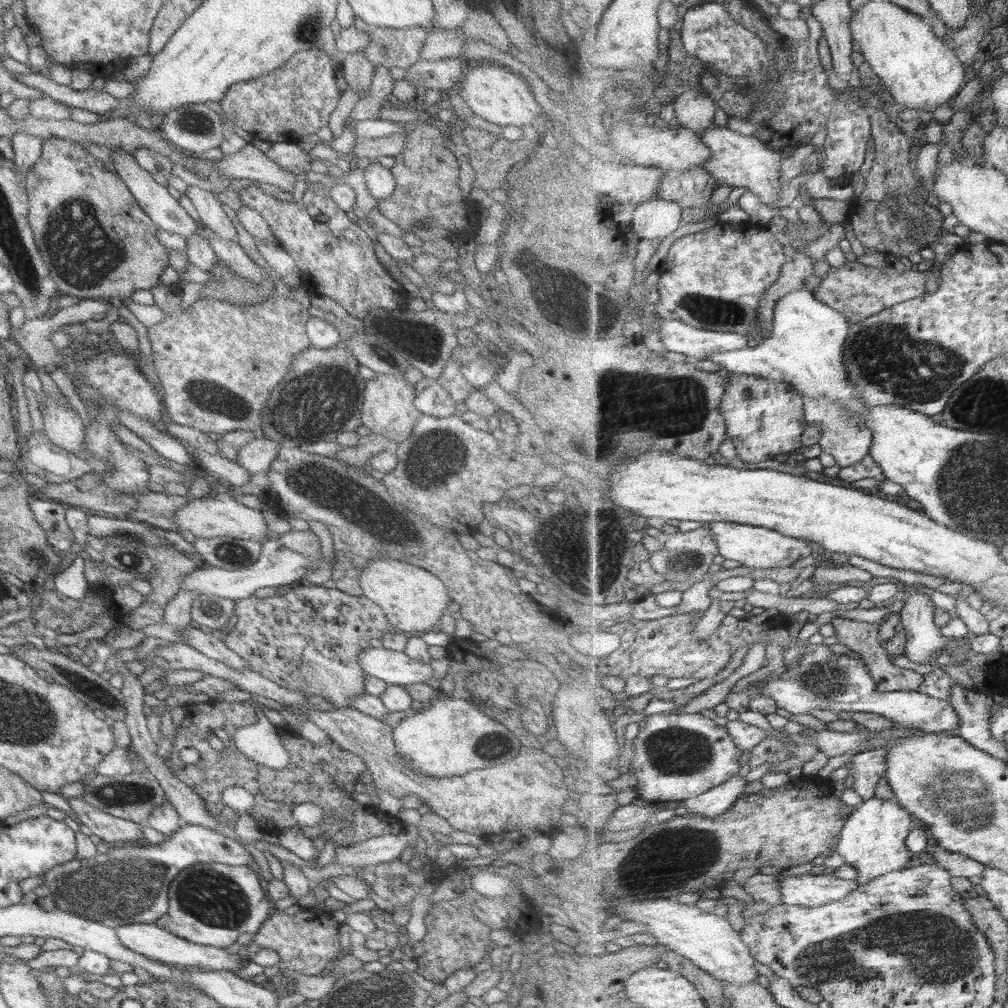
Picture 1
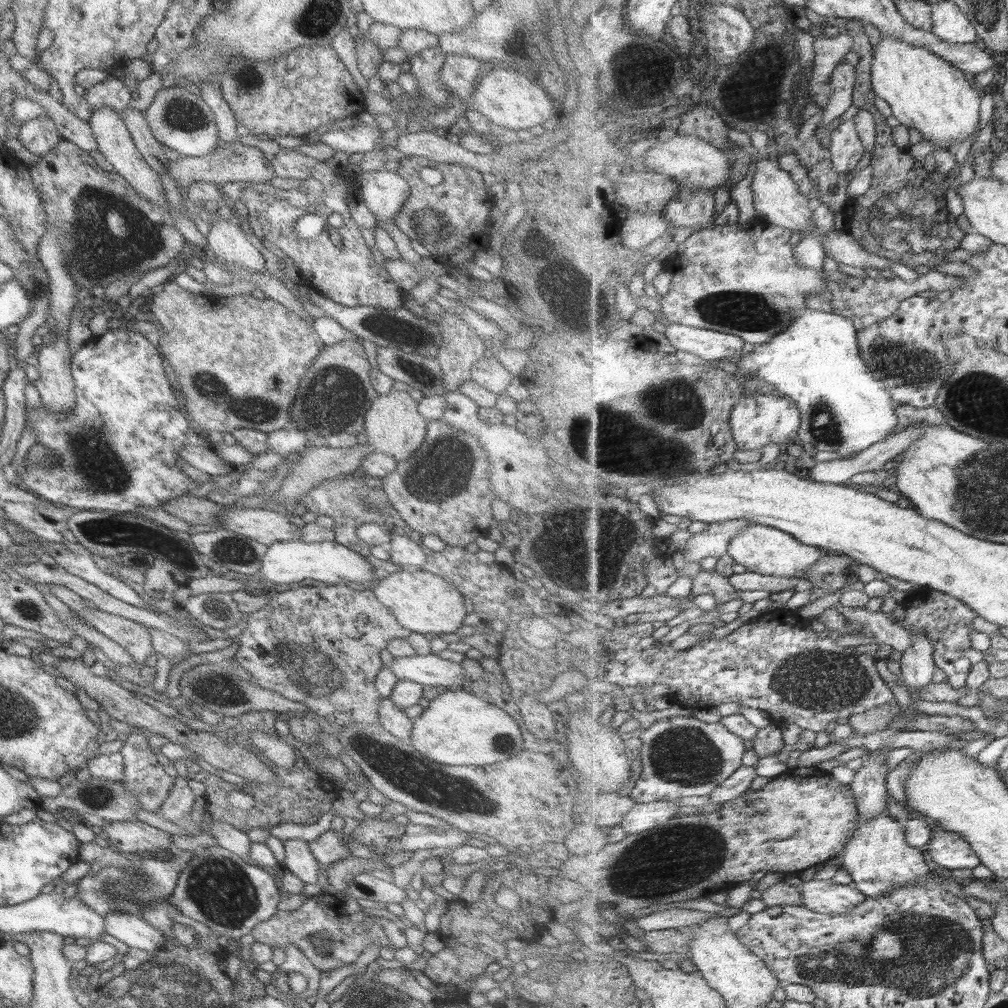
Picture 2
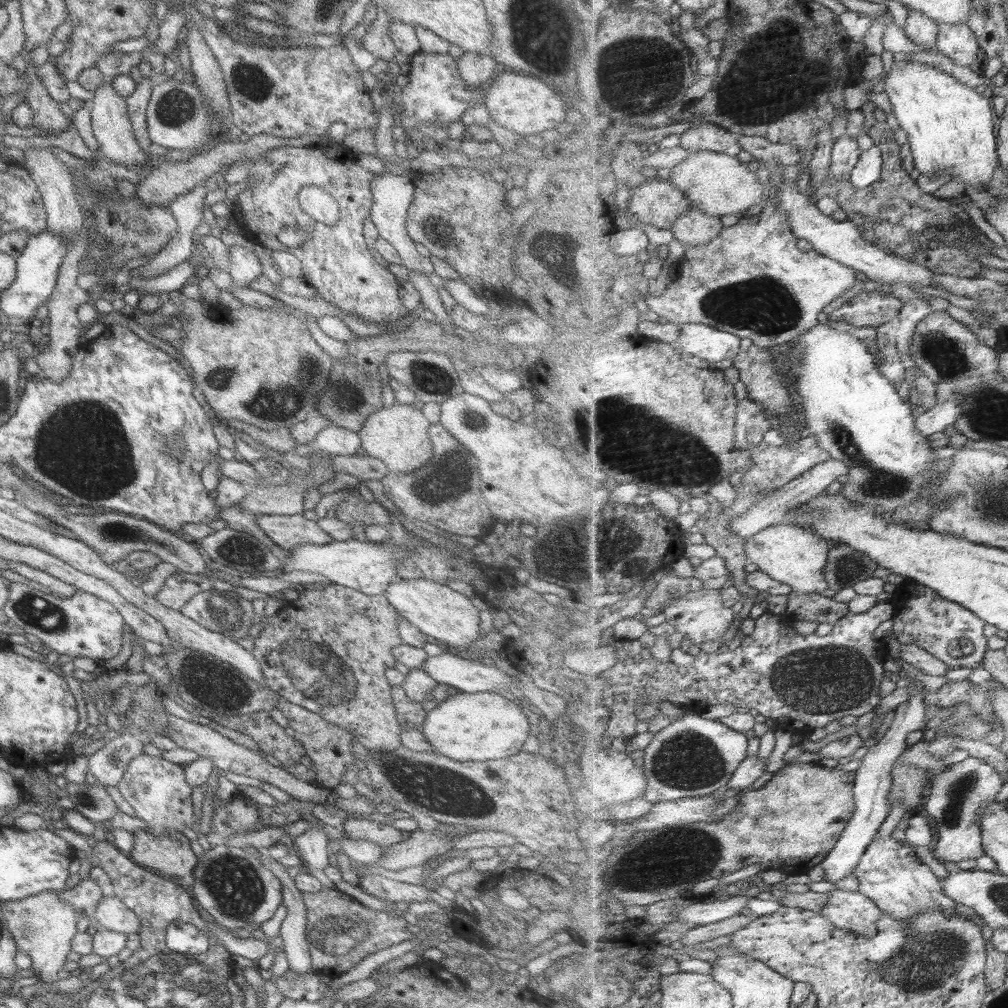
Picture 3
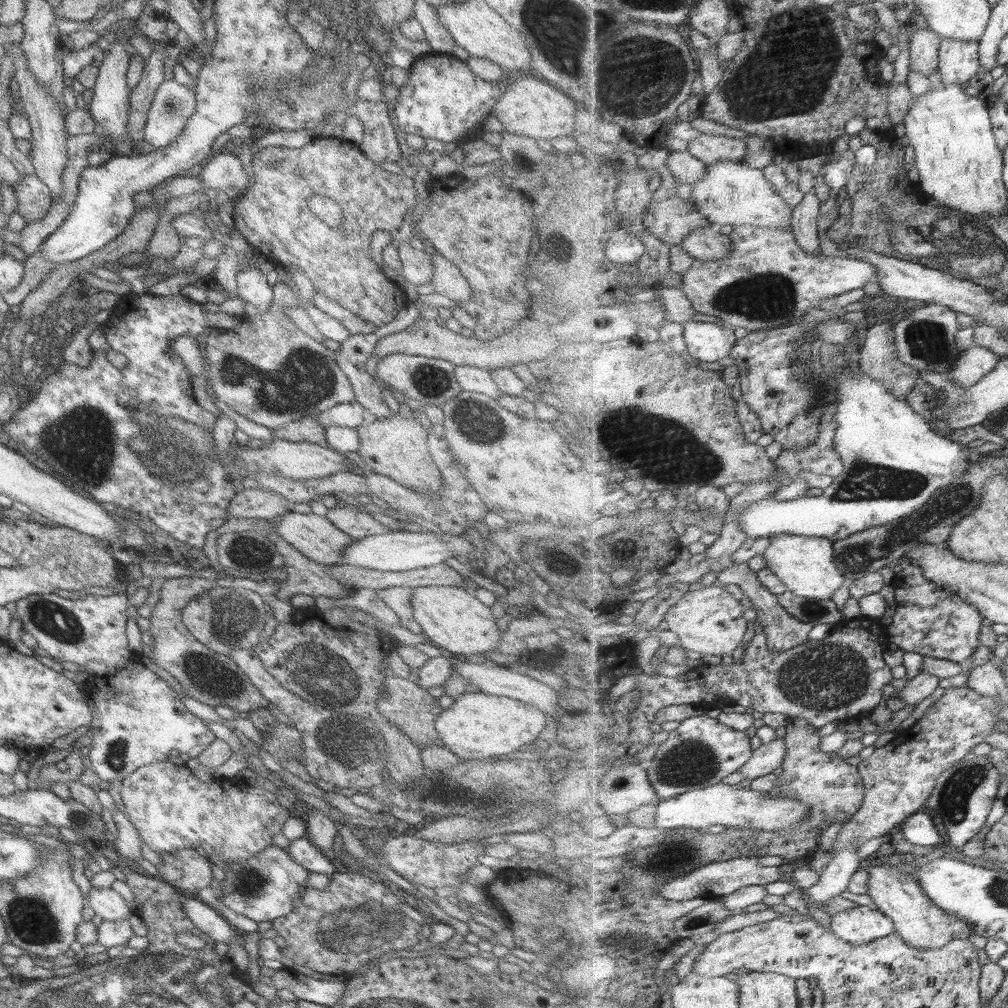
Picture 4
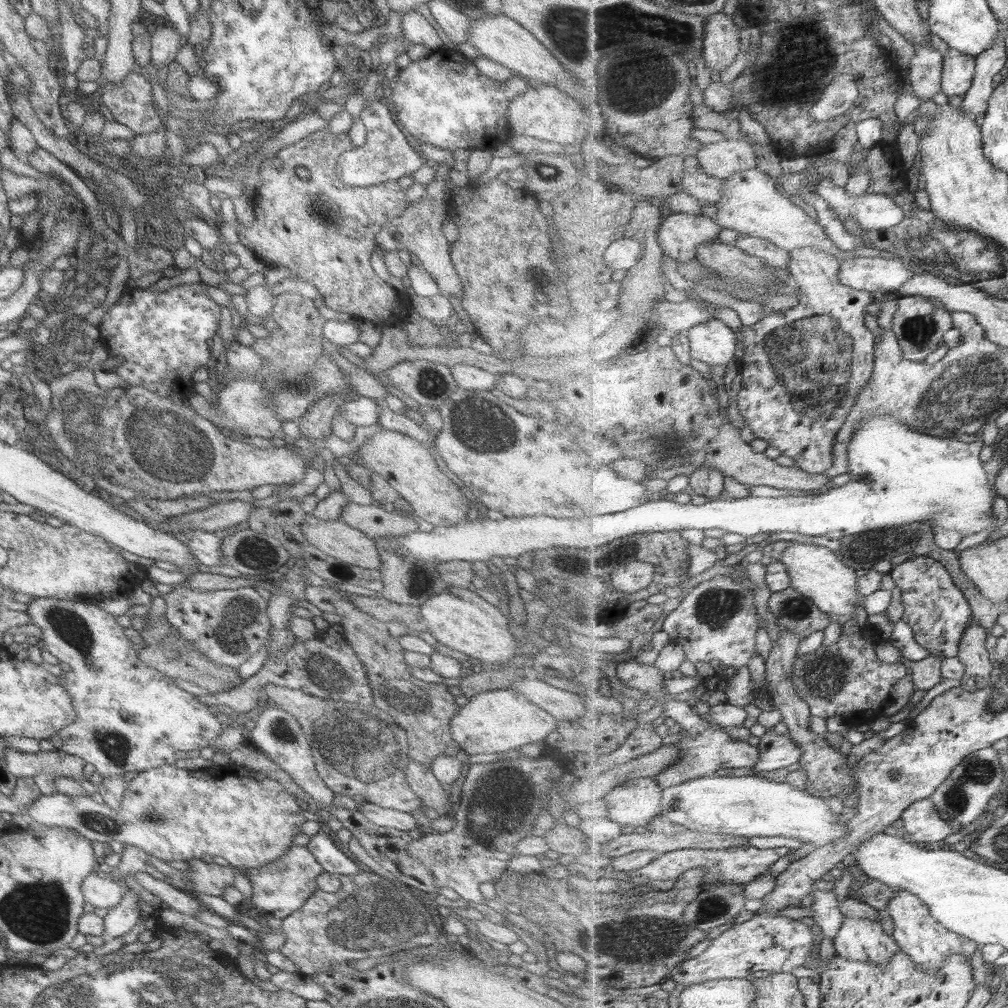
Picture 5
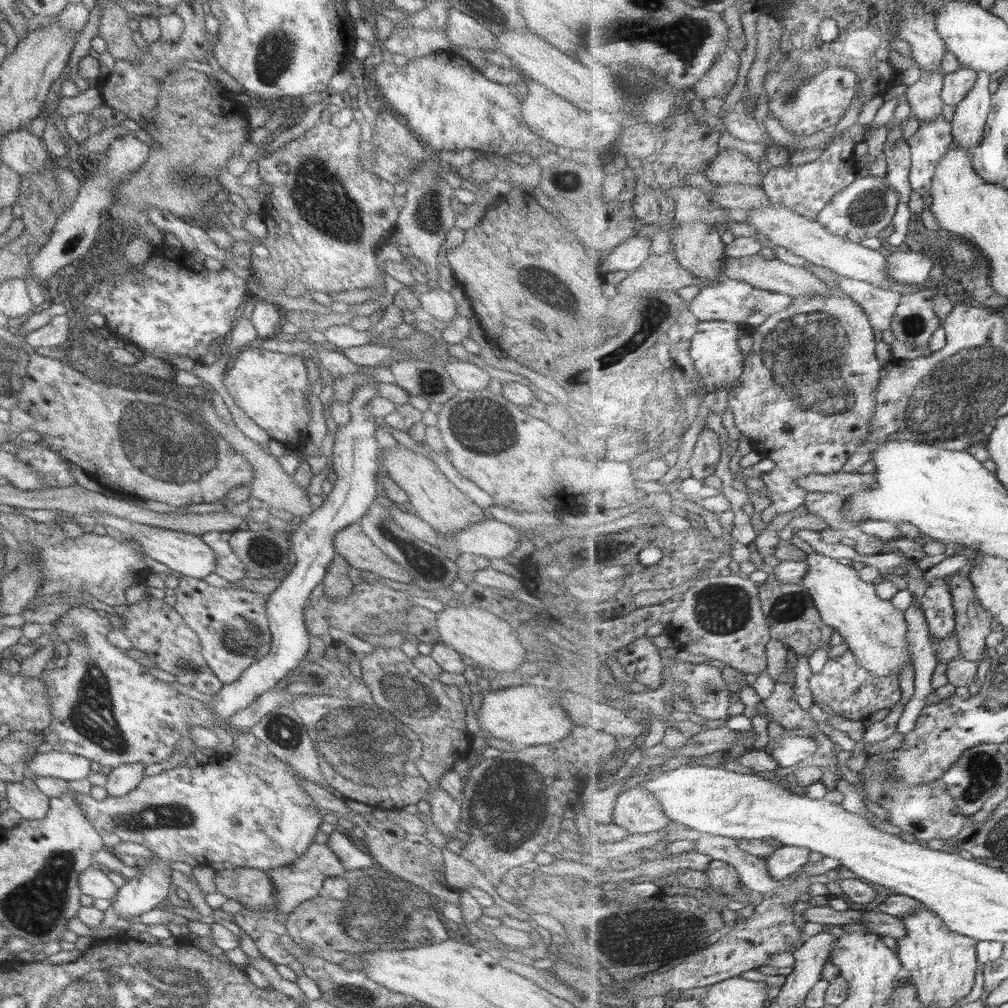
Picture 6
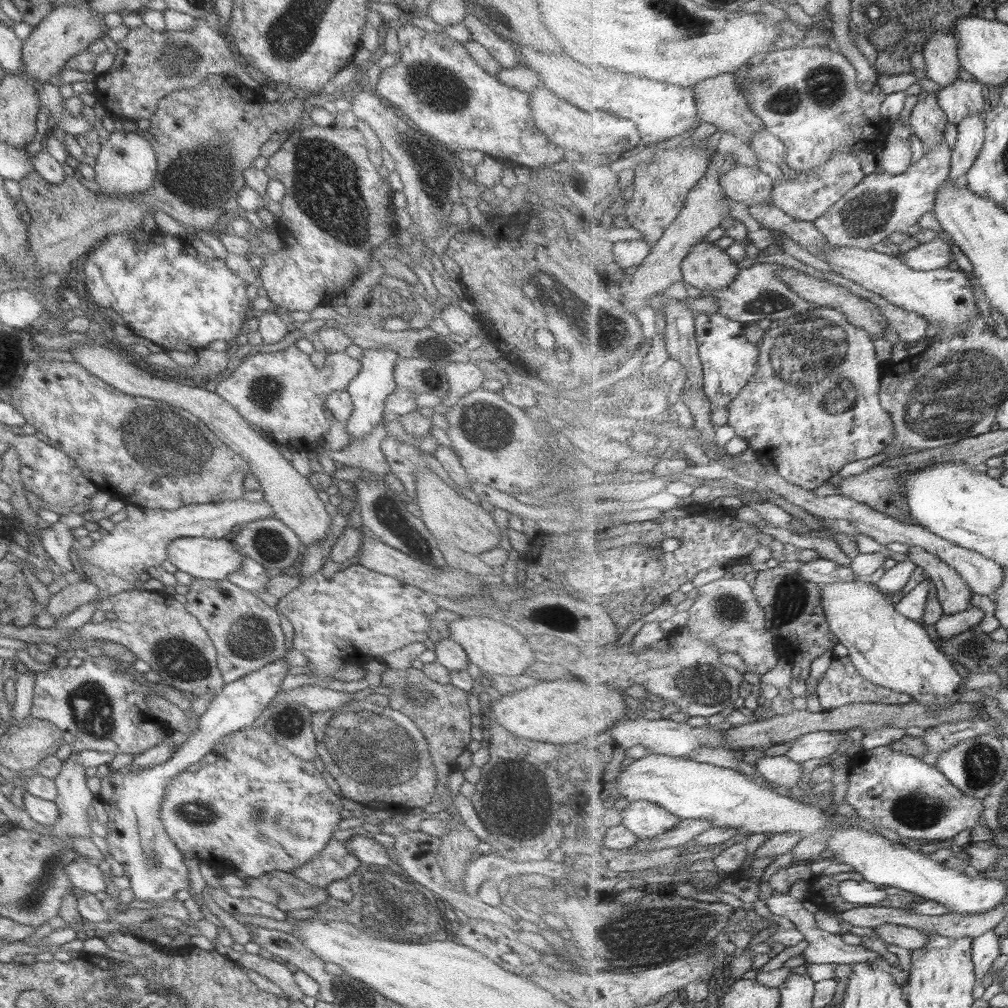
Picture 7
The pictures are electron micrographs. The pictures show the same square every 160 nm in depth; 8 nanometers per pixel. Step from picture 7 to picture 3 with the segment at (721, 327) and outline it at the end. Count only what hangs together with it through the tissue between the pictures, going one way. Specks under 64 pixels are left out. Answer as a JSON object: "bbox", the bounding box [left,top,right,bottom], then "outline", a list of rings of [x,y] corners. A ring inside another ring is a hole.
{"bbox":[679,324,741,363],"outline":[[[685,324],[679,336],[681,348],[687,355],[693,354],[698,359],[709,363],[732,359],[741,354],[741,338],[731,332],[707,326],[707,324]]]}

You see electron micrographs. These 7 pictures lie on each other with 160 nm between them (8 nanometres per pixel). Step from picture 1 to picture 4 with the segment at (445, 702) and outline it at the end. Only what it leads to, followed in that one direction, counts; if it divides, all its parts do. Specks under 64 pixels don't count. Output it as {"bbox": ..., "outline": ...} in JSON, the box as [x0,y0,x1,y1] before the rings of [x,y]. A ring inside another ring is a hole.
{"bbox":[434,692,544,762],"outline":[[[479,692],[460,694],[453,703],[436,715],[434,729],[443,748],[461,761],[477,762],[484,758],[494,759],[515,756],[515,753],[540,737],[544,727],[544,714],[534,706],[518,700]]]}

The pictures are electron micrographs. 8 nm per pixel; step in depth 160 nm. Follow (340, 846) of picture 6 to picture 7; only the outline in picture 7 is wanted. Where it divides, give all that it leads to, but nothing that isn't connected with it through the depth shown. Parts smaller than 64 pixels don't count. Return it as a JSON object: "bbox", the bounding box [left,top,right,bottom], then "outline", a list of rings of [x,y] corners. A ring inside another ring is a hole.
{"bbox":[343,832,396,868],"outline":[[[363,832],[343,842],[347,852],[353,854],[361,863],[377,865],[385,868],[396,868],[395,862],[391,860],[386,848],[378,842],[364,835]]]}

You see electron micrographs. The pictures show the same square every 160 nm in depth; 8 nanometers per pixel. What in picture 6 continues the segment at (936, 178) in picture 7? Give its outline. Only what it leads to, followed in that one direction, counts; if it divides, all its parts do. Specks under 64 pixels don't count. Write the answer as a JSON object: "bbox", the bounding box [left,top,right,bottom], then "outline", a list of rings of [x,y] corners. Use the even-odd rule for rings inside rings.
{"bbox":[818,115,954,243],"outline":[[[943,115],[937,120],[920,123],[919,129],[907,141],[912,150],[912,190],[922,197],[930,194],[937,165],[954,144],[952,123]],[[871,174],[864,177],[857,176],[853,184],[838,192],[818,214],[818,221],[833,234],[848,238],[855,243],[870,236],[880,237],[886,233],[887,228],[893,222],[895,208],[899,206],[898,196],[889,193],[886,182],[886,177]]]}

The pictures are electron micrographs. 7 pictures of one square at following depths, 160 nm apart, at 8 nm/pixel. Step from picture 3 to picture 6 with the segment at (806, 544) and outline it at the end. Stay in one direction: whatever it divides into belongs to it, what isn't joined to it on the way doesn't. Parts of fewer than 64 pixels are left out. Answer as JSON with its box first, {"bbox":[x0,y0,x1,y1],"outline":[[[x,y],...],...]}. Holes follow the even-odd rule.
{"bbox":[801,553,914,677],"outline":[[[811,553],[805,562],[809,571],[801,583],[813,597],[823,622],[843,637],[861,668],[866,668],[875,676],[899,674],[899,677],[908,662],[914,668],[909,654],[908,622],[892,600],[885,600],[877,592],[876,584],[863,580],[857,570],[823,553]]]}

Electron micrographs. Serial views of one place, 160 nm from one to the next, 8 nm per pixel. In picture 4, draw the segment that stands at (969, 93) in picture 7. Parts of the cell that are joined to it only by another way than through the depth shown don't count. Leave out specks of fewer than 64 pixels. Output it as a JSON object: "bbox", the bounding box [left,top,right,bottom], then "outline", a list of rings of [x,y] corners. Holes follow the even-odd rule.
{"bbox":[938,39,981,86],"outline":[[[943,39],[940,46],[938,76],[943,83],[966,86],[981,70],[980,41]]]}

